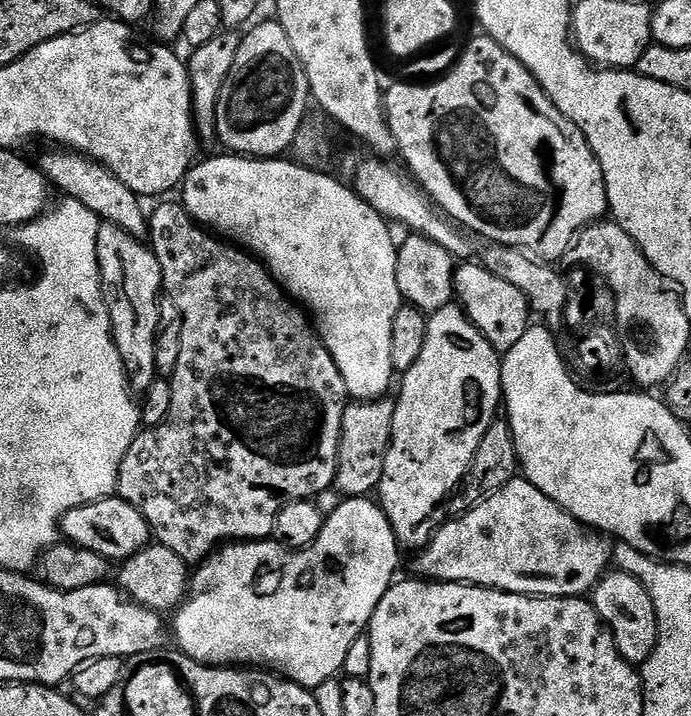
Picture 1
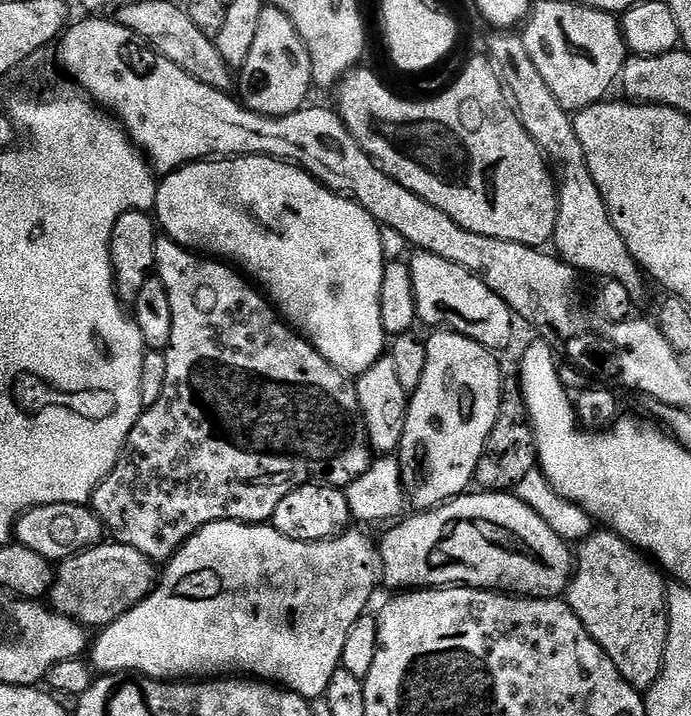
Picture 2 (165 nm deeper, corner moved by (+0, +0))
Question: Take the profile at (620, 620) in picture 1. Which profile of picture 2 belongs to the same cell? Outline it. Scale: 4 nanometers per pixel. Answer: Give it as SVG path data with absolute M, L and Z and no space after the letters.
M598 530L579 545L574 556L574 571L567 584L566 602L574 614L578 614L582 626L586 626L594 642L610 654L610 662L618 666L618 674L622 674L630 686L641 690L647 690L656 681L664 665L668 641L668 594L663 579L661 569L640 549L626 543L614 532Z

